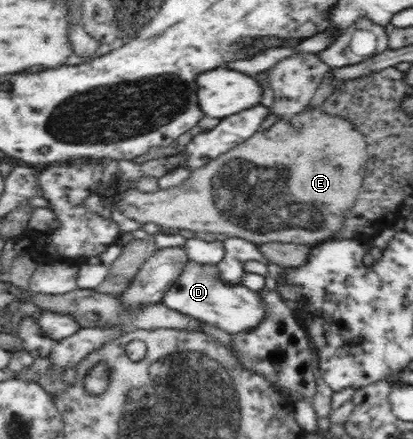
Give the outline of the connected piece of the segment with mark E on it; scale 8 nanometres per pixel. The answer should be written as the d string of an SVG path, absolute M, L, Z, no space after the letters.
M308 106L297 115L283 117L277 120L269 129L262 128L249 139L245 139L243 143L239 143L237 147L233 147L229 151L222 153L219 157L212 159L203 167L192 170L191 176L185 182L171 188L162 188L156 192L141 192L133 187L129 190L119 191L111 198L116 200L116 206L125 217L133 219L139 223L156 223L163 227L171 229L189 229L197 235L225 233L228 237L239 237L254 243L255 246L263 245L263 243L295 243L301 245L313 245L323 242L327 237L331 237L333 233L341 229L342 223L345 223L345 215L349 213L354 202L358 198L361 190L361 183L367 175L367 162L369 161L368 144L364 135L347 119L343 119L339 115L329 115L322 110L322 106L312 108Z

